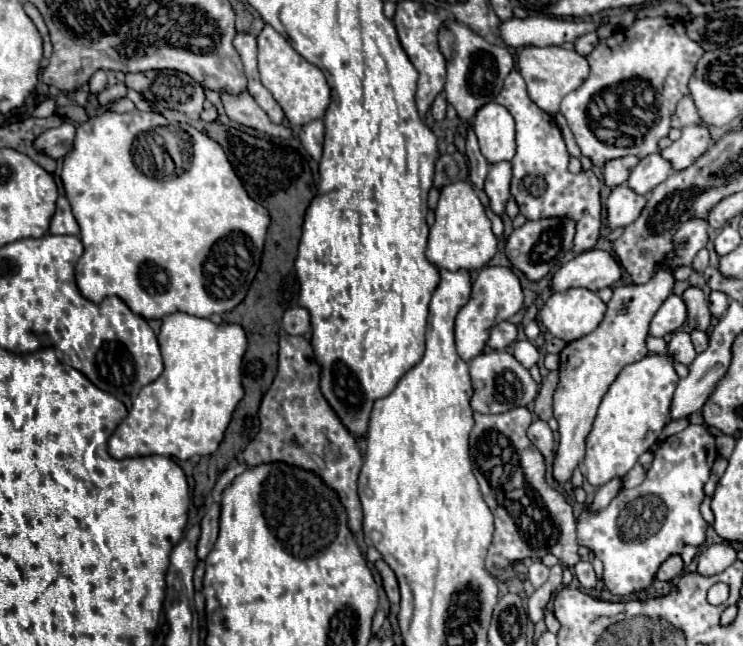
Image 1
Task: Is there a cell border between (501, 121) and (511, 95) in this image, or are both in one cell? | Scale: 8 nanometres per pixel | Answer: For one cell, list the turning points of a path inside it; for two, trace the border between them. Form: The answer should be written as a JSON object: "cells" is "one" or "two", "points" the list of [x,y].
{"cells":"two","points":[[495,102],[506,108],[515,121],[517,149],[511,162]]}

